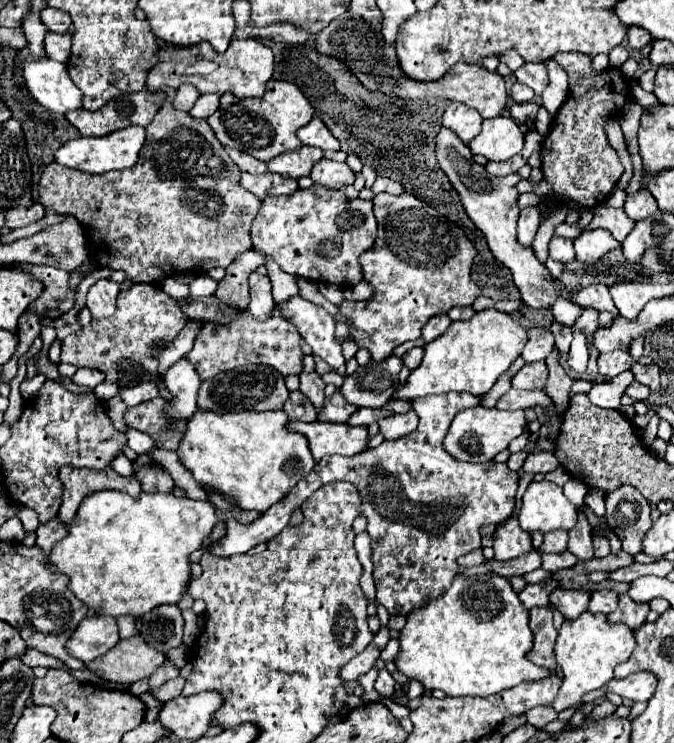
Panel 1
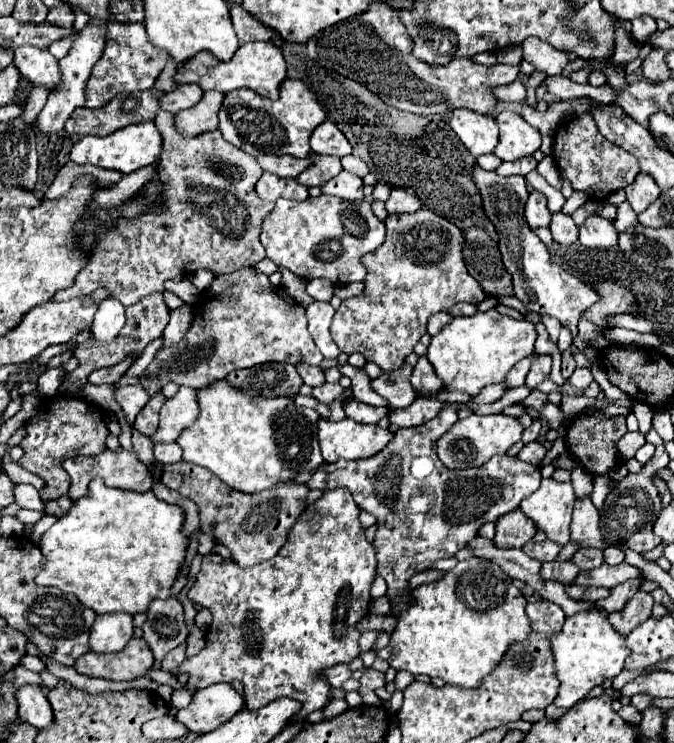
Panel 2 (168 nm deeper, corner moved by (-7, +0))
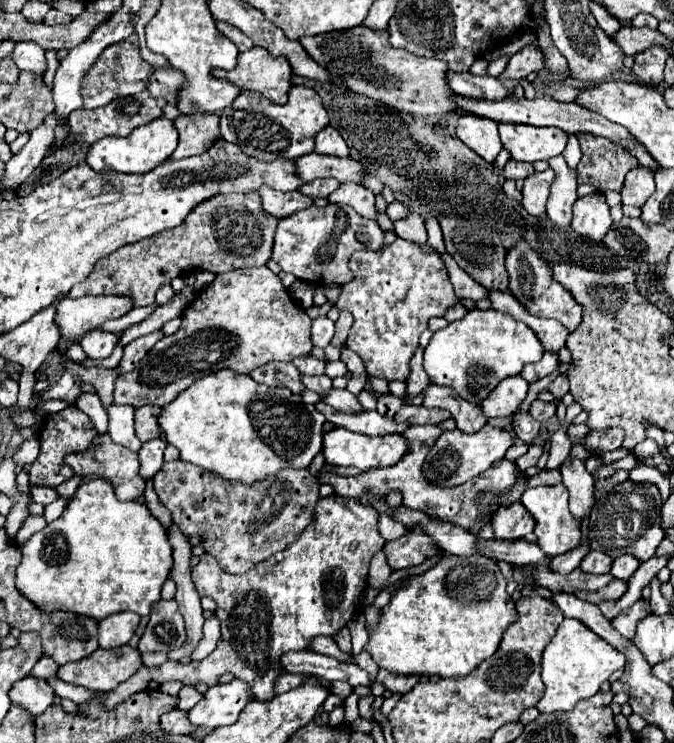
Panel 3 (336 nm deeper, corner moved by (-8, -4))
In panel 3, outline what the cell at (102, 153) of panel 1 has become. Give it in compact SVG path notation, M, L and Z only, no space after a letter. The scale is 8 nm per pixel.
M165 116L133 130L125 138L101 138L97 140L87 154L87 164L93 170L115 170L123 174L145 174L157 168L161 162L169 160L173 150L177 148L177 128Z

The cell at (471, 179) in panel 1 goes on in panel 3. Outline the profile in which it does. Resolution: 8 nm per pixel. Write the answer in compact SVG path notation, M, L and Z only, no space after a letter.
M519 242L513 250L507 252L505 266L509 272L509 290L529 310L529 314L539 316L539 318L559 320L569 332L573 332L579 326L581 306L573 300L569 290L565 290L561 284L553 282L547 262L537 252L533 252L527 242Z

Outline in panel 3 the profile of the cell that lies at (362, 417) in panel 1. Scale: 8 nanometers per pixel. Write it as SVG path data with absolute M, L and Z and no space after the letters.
M331 388L329 392L325 392L323 396L323 402L333 406L335 410L341 410L341 412L361 412L361 404L357 402L357 398L349 392L349 390L337 390L337 388Z

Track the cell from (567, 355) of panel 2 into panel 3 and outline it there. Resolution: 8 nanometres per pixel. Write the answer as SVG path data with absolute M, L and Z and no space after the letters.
M559 374L551 384L549 384L549 388L547 388L557 400L561 400L567 392L569 392L569 380L565 378L565 374Z

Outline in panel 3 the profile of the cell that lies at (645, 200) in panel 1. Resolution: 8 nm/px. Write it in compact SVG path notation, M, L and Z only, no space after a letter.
M635 166L627 172L623 188L621 188L621 202L627 206L641 208L649 194L653 194L655 182L653 182L653 170L645 166Z

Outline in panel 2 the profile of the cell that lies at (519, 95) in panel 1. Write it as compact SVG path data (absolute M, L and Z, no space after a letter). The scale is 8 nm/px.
M516 80L508 86L500 86L500 90L496 90L496 98L500 98L500 102L524 102L526 86L520 80Z

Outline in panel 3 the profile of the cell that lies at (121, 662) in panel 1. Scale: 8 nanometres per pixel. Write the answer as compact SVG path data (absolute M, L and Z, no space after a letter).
M121 646L113 650L95 650L81 662L67 662L57 670L57 678L79 684L91 692L109 692L143 666L139 650Z

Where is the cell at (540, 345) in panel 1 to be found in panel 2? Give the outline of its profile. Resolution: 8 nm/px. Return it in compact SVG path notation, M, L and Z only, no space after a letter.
M536 352L534 354L530 354L530 356L526 356L524 360L520 360L510 372L508 372L508 378L504 380L510 388L516 388L516 386L522 386L524 384L524 378L526 378L526 374L528 374L528 370L530 370L530 366L532 366L532 362L536 360Z

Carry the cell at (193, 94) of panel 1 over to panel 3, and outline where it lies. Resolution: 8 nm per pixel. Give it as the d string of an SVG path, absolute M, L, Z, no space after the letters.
M153 66L153 72L147 80L147 90L153 98L165 98L167 100L167 106L163 110L163 116L169 118L169 120L175 120L179 114L177 114L177 90L183 88L185 80L183 80L183 74L171 66L167 68L157 68Z

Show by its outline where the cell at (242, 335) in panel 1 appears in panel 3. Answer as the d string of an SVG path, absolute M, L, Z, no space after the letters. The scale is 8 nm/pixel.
M267 266L261 268L241 268L225 274L217 274L217 278L197 294L197 298L189 304L189 308L183 312L183 324L181 328L159 340L149 354L139 362L139 366L127 374L121 374L115 382L113 398L117 404L129 404L129 406L165 406L169 404L181 390L191 386L197 378L203 378L205 374L217 372L221 368L231 368L243 374L253 372L255 368L281 360L291 362L299 356L311 354L311 318L307 312L295 304L295 300L289 296L287 288L281 284L281 278L273 274Z

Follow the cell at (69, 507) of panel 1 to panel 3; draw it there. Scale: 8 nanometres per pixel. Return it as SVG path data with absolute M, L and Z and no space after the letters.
M97 434L97 438L93 440L93 444L85 450L85 452L75 452L65 456L65 462L75 470L75 474L81 476L103 476L107 478L113 488L115 488L115 496L123 502L127 500L135 500L137 496L141 496L145 492L145 482L141 482L141 478L137 478L137 452L131 452L129 448L123 448L121 444L115 444L109 434Z

